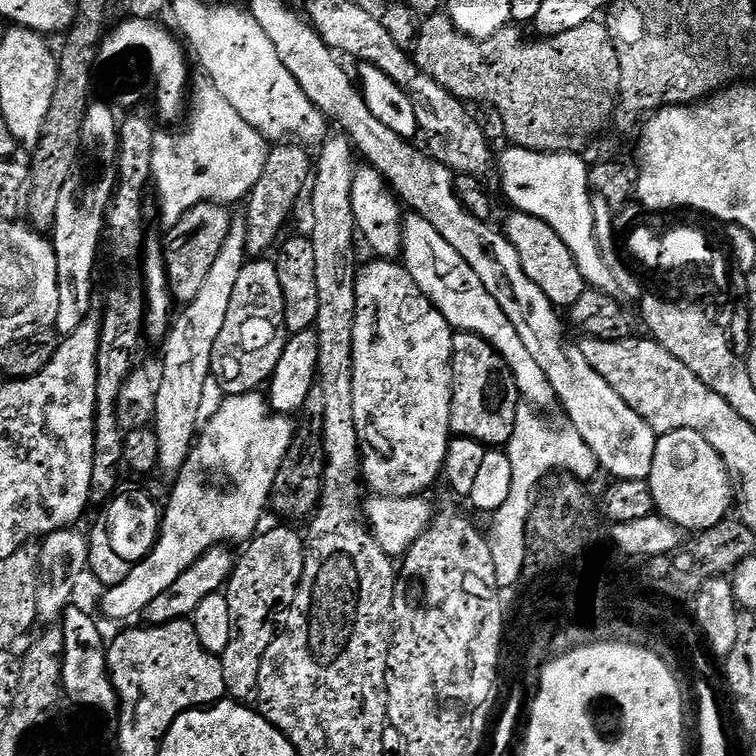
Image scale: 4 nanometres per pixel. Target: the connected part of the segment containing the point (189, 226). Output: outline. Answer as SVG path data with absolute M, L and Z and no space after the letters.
M199 204L194 206L170 230L172 236L168 240L168 256L166 267L173 297L187 306L194 298L198 298L198 290L206 283L210 274L210 266L214 266L214 258L222 251L222 246L232 229L233 213L223 204Z

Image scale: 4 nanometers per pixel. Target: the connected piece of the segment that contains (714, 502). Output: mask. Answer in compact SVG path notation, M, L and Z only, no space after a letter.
M674 430L657 439L654 466L647 478L655 511L682 530L699 534L712 528L734 508L734 481L728 475L724 459L694 430Z

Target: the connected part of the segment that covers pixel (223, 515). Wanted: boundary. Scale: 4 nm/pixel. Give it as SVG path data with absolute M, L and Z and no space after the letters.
M259 391L247 392L241 396L228 396L221 399L220 409L207 419L208 426L198 436L198 456L212 472L225 476L232 485L223 492L220 488L211 488L208 484L199 484L196 480L186 480L172 492L168 500L168 508L163 509L160 521L160 537L148 558L142 561L118 586L108 588L104 596L104 612L112 620L128 620L131 616L143 613L194 562L198 562L210 549L217 546L237 546L251 541L261 531L260 519L264 511L269 511L272 499L272 489L276 486L276 479L284 469L284 460L292 451L296 440L296 428L292 425L293 417L288 414L277 414L270 410L265 397Z

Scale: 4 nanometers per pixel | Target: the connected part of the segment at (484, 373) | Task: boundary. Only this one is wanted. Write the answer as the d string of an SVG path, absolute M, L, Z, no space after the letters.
M456 332L452 337L452 409L450 410L450 426L457 437L466 440L476 440L485 446L507 445L514 434L516 407L522 403L519 390L516 389L516 379L506 361L499 356L480 336L469 332Z

